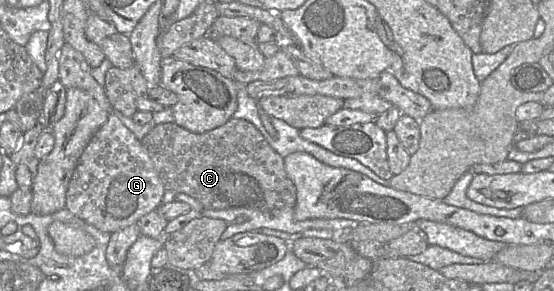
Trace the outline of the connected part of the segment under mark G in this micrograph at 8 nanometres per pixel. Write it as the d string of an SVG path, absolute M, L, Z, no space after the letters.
M112 111L78 160L68 185L66 208L87 224L112 234L158 209L165 190L141 141Z

